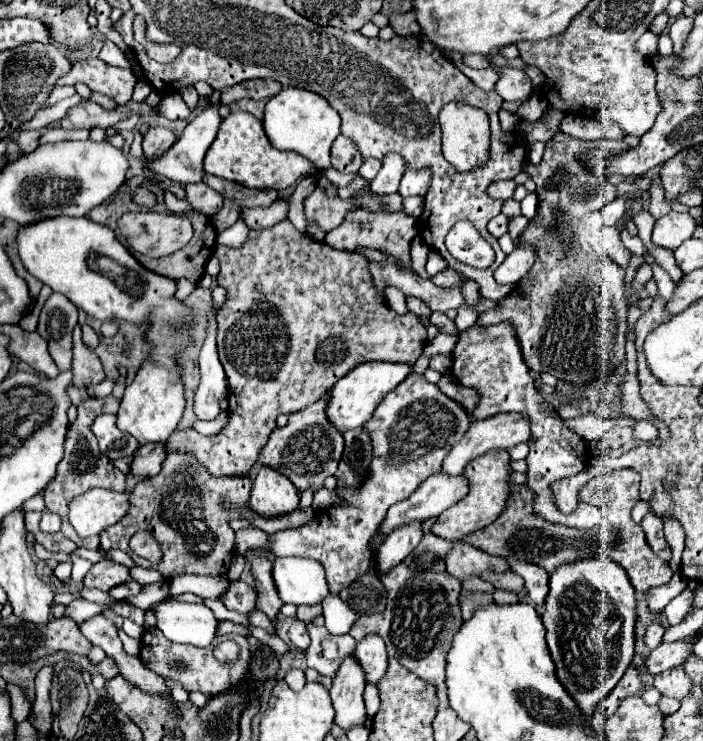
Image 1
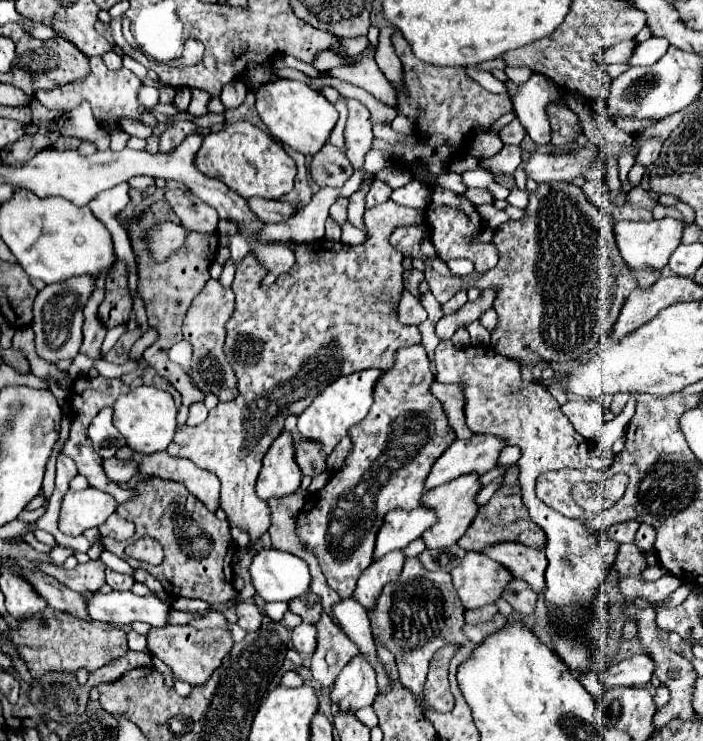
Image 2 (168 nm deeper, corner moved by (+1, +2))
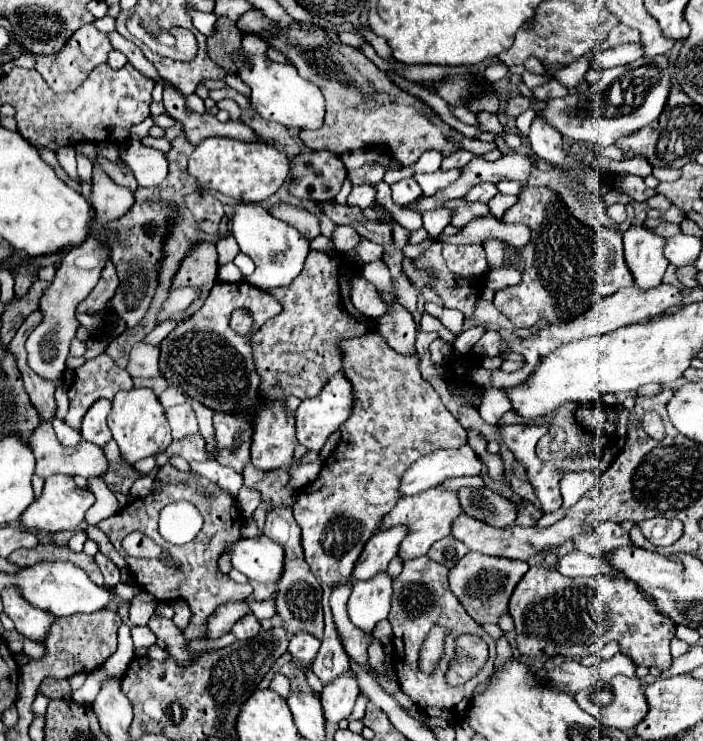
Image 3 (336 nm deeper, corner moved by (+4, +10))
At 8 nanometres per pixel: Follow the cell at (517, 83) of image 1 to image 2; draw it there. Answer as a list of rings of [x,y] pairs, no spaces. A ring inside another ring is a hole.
[[[533,74],[527,82],[519,84],[517,90],[509,90],[509,100],[519,122],[525,126],[529,138],[537,146],[547,146],[551,140],[547,104],[561,96],[561,90],[553,80],[547,80],[543,74]]]

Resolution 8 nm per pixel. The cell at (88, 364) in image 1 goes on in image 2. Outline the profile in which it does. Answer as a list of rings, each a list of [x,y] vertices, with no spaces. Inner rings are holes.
[[[97,288],[85,308],[83,308],[83,314],[85,314],[85,324],[83,324],[83,344],[81,344],[81,354],[89,356],[91,360],[99,360],[101,356],[101,344],[103,344],[103,338],[105,338],[105,326],[97,320],[97,306],[101,304],[103,300],[103,294],[105,290],[103,288]]]

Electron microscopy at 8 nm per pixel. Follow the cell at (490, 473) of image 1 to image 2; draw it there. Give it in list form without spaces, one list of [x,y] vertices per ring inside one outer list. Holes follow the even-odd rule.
[[[467,474],[467,476],[459,476],[439,488],[433,488],[429,492],[425,492],[421,504],[433,508],[437,512],[439,522],[435,526],[431,526],[427,532],[423,532],[423,540],[427,548],[445,548],[449,544],[455,544],[465,530],[471,526],[471,522],[475,520],[477,512],[479,512],[479,504],[475,502],[477,494],[481,492],[481,482],[479,482],[479,474]]]

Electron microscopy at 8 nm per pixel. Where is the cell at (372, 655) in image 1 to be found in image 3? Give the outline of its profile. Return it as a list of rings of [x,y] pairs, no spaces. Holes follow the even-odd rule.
[[[350,670],[344,672],[340,678],[336,678],[332,684],[324,686],[320,700],[322,700],[326,722],[338,724],[340,720],[348,718],[358,694],[360,694],[360,688],[358,688],[356,676]]]

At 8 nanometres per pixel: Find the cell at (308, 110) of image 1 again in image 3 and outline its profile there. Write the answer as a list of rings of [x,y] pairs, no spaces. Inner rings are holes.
[[[244,36],[242,46],[232,52],[232,62],[238,68],[238,76],[244,80],[246,86],[250,86],[250,100],[252,108],[264,118],[272,122],[280,122],[284,126],[296,126],[296,128],[310,128],[316,130],[324,122],[324,96],[316,84],[300,78],[294,66],[272,62],[266,58],[268,44],[258,36]]]

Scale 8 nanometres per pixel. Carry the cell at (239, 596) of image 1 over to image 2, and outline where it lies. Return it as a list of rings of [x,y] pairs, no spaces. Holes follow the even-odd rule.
[[[239,602],[235,612],[237,612],[237,624],[243,630],[247,630],[247,632],[259,630],[263,614],[261,614],[261,610],[259,610],[259,606],[255,602]]]

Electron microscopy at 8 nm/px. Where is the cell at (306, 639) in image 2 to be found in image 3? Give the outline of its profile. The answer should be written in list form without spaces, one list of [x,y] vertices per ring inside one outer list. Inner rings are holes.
[[[300,632],[300,634],[292,636],[292,640],[288,644],[288,652],[294,658],[306,662],[306,664],[312,664],[314,662],[314,658],[318,654],[318,648],[320,648],[320,640],[316,640],[314,636],[310,636],[306,632]]]

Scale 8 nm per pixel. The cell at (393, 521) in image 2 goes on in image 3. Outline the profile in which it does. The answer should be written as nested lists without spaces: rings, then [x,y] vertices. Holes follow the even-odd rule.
[[[394,526],[388,532],[376,532],[364,546],[360,560],[356,560],[356,568],[352,570],[354,580],[370,580],[372,576],[386,572],[390,560],[398,552],[400,540],[406,536],[406,528]]]

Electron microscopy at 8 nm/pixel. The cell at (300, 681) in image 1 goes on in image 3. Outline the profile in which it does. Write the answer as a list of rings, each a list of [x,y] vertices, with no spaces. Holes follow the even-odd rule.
[[[276,674],[274,676],[274,680],[272,680],[272,684],[270,684],[270,688],[278,694],[278,696],[288,696],[290,694],[290,680],[286,678],[286,676],[282,676],[282,674]]]

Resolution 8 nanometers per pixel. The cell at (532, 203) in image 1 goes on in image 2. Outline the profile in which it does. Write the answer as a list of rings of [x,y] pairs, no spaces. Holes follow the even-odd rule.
[[[511,190],[511,194],[509,194],[509,198],[507,198],[507,202],[511,204],[511,206],[517,206],[517,208],[525,208],[527,204],[529,204],[529,194],[525,192],[525,190]]]

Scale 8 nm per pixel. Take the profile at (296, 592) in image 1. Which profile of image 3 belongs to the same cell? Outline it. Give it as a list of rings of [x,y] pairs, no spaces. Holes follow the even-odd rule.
[[[260,534],[256,538],[240,538],[224,548],[224,554],[230,556],[232,568],[262,584],[278,582],[284,568],[284,548]]]

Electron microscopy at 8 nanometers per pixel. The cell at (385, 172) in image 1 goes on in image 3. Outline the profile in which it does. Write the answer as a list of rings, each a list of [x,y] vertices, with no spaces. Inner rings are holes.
[[[372,184],[354,186],[346,198],[346,204],[358,206],[358,208],[368,208],[374,202],[374,196],[376,196],[376,186],[372,186]]]

